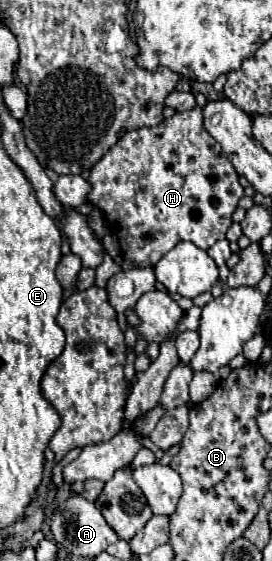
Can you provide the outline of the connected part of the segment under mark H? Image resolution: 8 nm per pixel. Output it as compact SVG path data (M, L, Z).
M201 107L175 113L157 127L141 127L121 135L103 159L91 167L89 185L91 191L87 199L105 213L107 227L117 237L123 259L135 269L153 267L179 241L191 241L199 249L209 249L225 237L225 231L231 225L231 213L243 197L237 171L223 155L221 145L217 145L203 127Z

